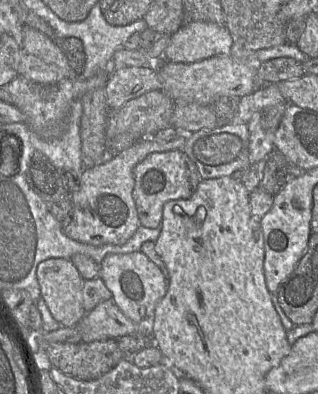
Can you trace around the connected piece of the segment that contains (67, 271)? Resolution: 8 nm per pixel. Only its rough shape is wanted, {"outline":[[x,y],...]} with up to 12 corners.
{"outline":[[69,259],[40,262],[40,297],[62,326],[87,312]]}

